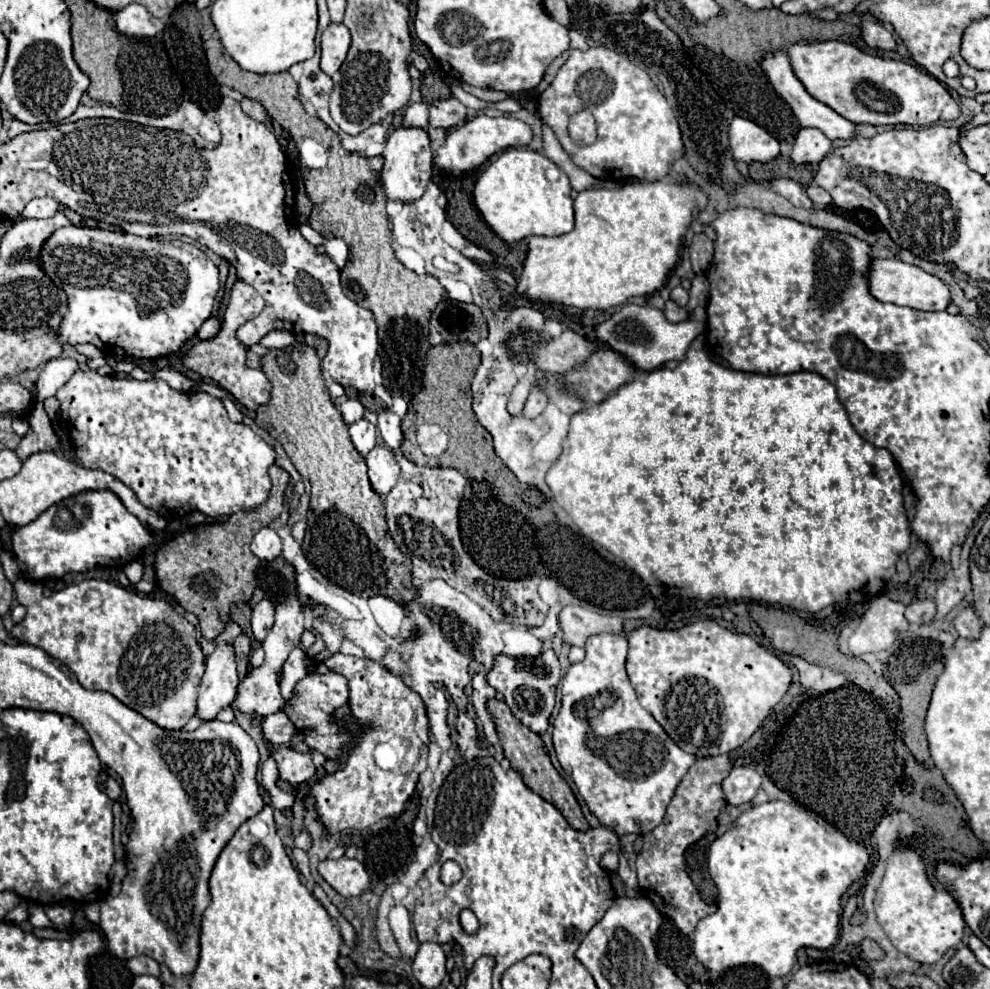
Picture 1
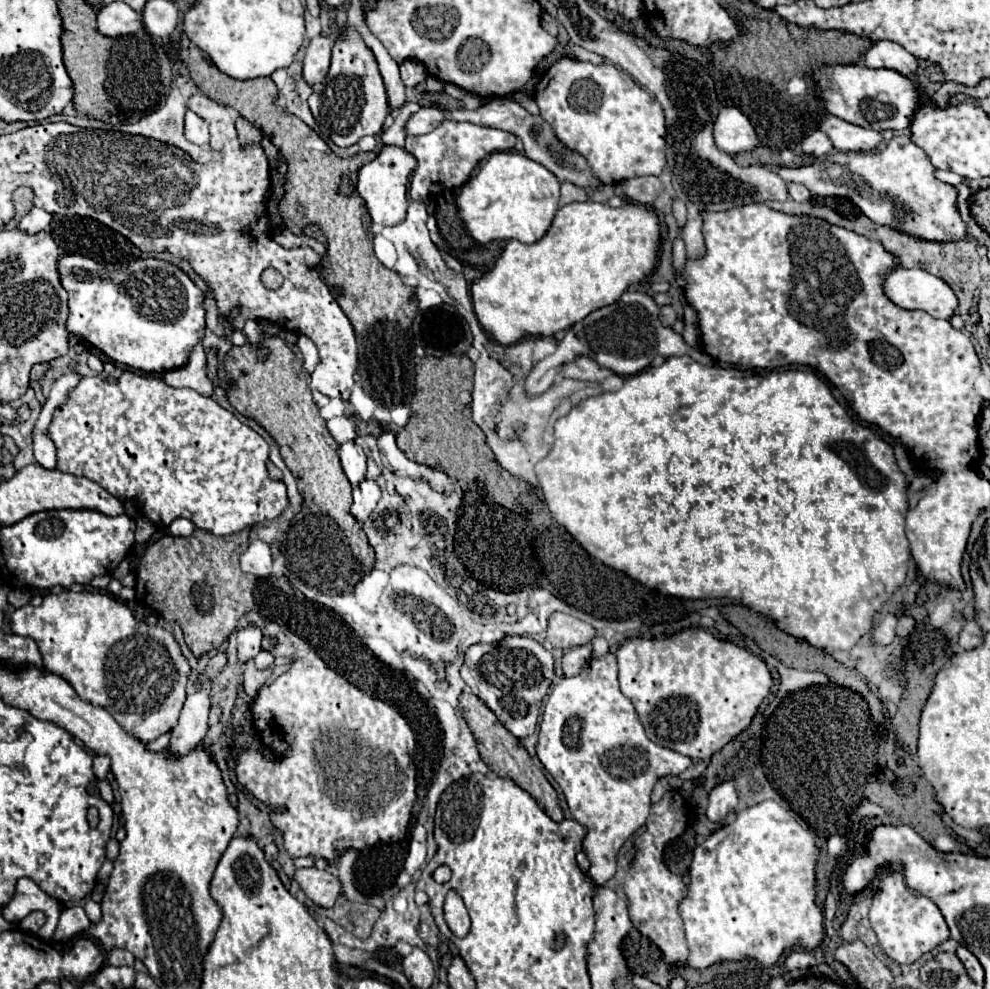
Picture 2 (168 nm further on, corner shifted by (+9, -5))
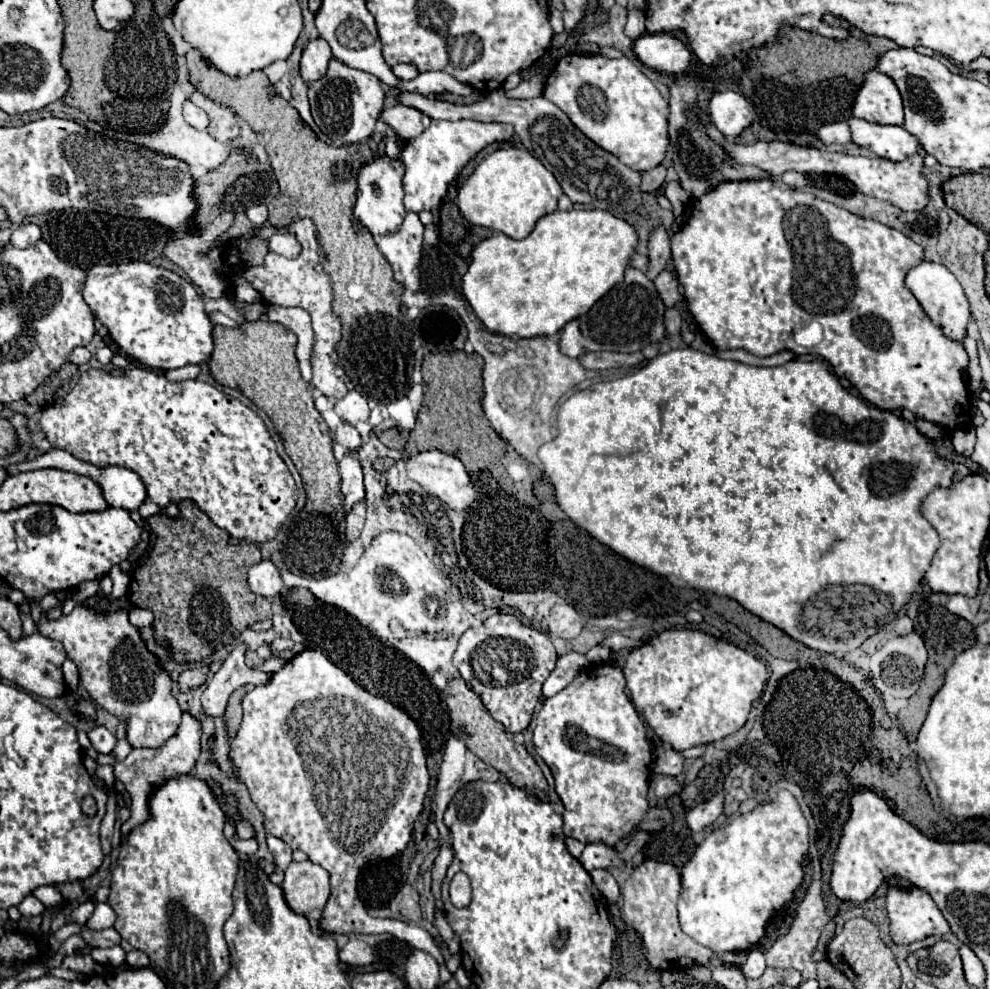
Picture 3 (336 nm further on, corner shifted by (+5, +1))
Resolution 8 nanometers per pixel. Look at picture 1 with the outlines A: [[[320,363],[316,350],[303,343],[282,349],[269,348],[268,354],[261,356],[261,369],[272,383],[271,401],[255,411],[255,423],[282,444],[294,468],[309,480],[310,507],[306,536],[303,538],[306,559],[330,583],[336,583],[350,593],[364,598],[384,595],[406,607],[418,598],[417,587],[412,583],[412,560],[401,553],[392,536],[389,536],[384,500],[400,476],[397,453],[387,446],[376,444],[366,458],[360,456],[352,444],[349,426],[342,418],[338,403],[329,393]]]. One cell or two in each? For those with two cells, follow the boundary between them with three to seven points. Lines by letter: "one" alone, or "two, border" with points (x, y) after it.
A: two, border (365, 458), (369, 482), (383, 498)

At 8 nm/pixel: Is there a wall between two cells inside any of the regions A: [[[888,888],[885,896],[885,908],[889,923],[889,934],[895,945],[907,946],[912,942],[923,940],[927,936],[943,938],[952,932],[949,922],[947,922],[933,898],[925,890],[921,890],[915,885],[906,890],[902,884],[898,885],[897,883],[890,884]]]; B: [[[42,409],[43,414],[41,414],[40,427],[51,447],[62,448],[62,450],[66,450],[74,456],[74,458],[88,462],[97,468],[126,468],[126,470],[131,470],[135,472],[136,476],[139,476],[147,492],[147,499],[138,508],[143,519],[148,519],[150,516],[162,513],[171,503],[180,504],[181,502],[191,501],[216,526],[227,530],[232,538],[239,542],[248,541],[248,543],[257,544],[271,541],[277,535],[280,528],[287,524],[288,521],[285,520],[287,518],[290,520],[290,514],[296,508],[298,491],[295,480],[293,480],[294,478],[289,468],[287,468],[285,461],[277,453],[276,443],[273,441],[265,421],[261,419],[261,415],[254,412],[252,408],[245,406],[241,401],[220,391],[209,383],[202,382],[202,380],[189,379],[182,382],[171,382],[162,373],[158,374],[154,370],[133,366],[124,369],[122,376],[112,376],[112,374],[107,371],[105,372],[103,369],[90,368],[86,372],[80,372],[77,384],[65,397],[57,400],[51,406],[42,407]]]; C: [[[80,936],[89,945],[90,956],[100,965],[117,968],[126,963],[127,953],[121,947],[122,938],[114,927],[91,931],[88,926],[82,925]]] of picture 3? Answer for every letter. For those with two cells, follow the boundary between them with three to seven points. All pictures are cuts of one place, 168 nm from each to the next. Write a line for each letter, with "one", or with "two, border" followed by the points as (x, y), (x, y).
A: one
B: one
C: two, border (120, 945), (110, 947), (92, 946), (90, 948)

